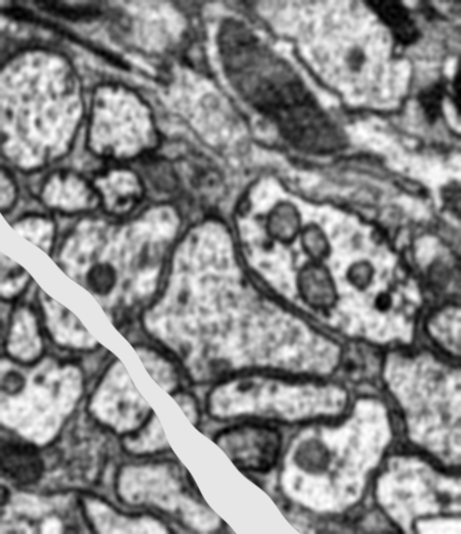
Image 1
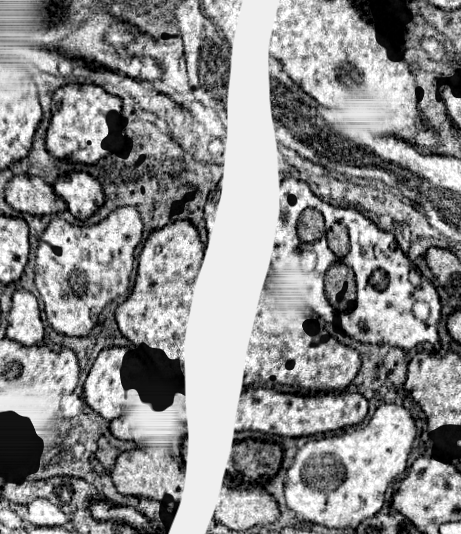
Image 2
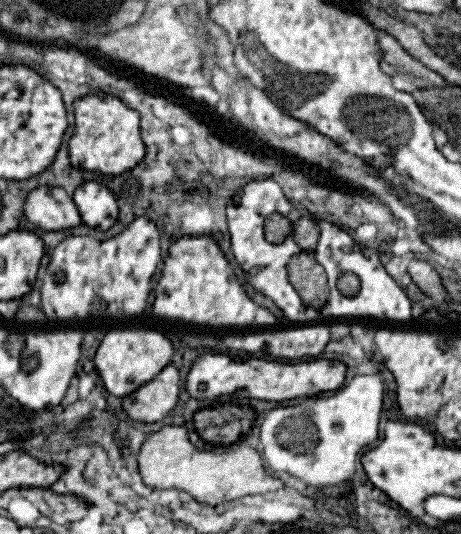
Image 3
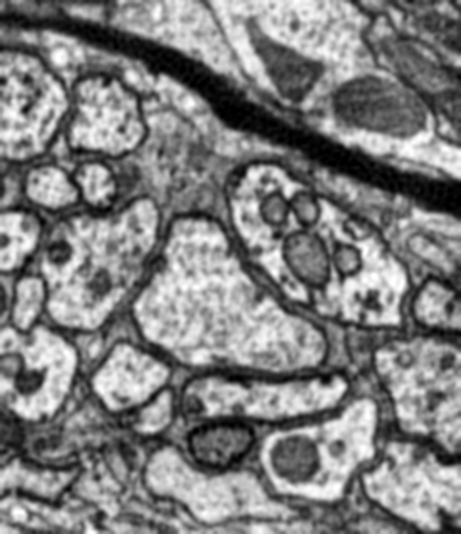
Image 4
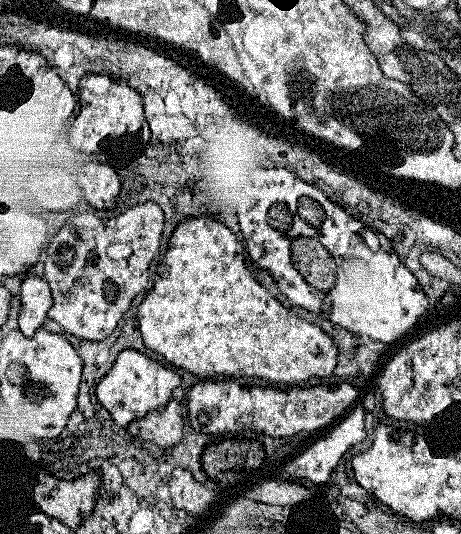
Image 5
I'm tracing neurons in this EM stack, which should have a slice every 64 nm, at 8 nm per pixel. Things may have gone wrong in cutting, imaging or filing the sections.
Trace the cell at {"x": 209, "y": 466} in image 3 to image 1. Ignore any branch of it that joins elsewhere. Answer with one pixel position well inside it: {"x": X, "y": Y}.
{"x": 159, "y": 485}

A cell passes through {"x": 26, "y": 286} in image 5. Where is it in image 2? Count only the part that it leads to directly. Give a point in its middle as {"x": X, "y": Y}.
{"x": 25, "y": 325}

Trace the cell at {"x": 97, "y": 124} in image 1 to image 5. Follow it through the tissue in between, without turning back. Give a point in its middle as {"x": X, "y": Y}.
{"x": 112, "y": 123}

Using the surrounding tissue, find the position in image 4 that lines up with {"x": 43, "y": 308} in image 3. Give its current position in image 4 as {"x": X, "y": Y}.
{"x": 44, "y": 283}

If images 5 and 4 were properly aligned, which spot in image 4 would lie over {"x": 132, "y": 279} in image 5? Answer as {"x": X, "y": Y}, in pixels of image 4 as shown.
{"x": 125, "y": 270}

